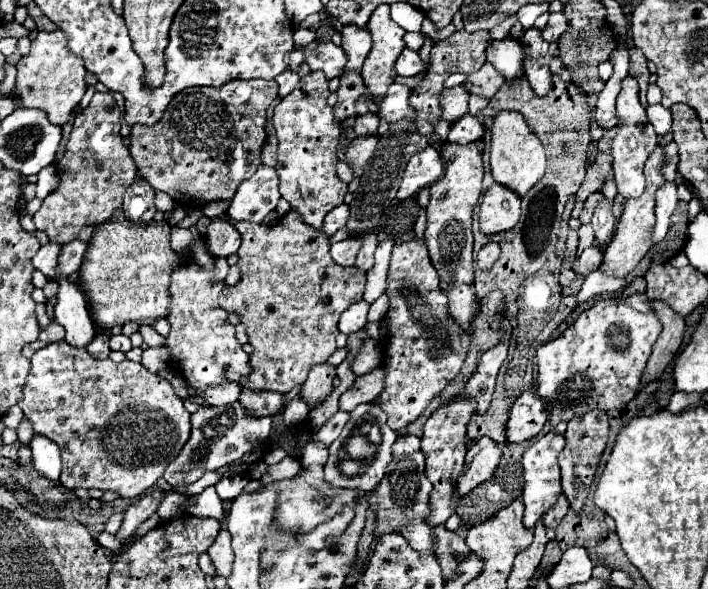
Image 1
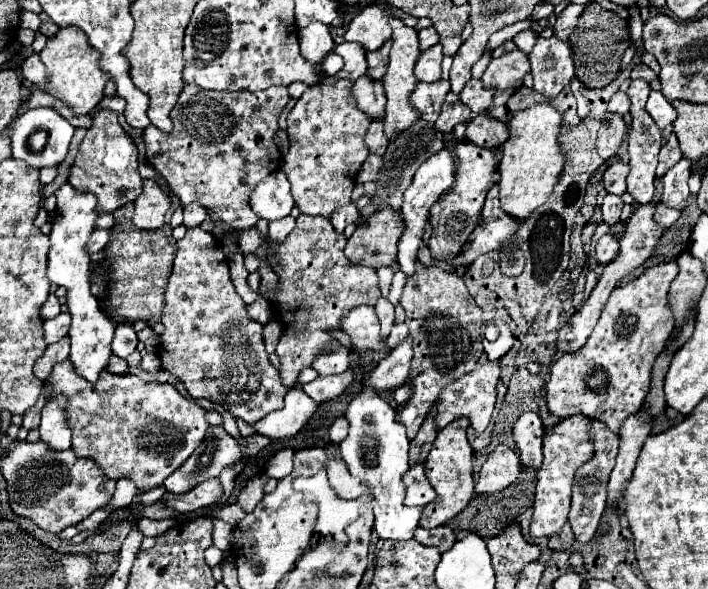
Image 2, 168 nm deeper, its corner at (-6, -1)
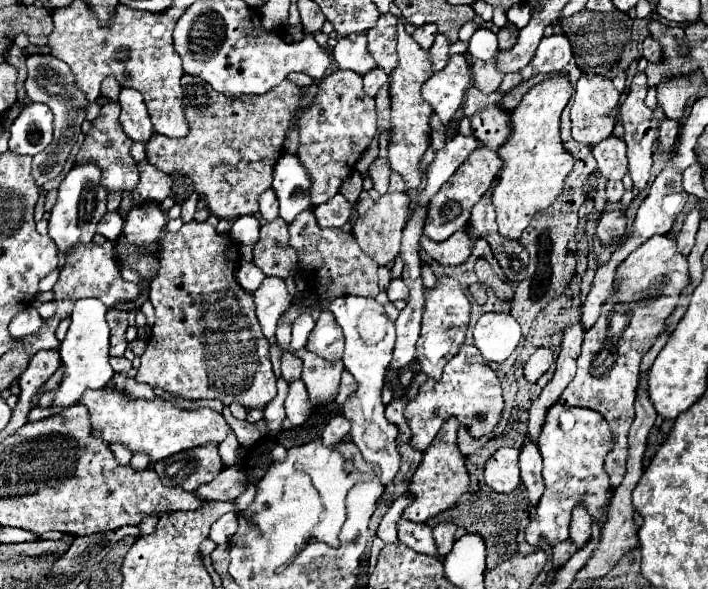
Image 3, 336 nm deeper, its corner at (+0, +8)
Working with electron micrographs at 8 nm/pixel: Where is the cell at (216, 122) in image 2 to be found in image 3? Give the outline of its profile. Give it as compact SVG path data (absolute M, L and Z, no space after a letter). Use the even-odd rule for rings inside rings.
M184 74L182 76L182 88L184 88L184 114L186 122L190 126L190 134L184 138L166 138L160 134L152 134L146 142L146 160L160 168L166 174L186 174L196 184L196 192L206 200L208 208L214 216L224 220L236 220L242 214L258 214L258 196L272 186L272 168L278 162L278 156L282 156L284 146L284 134L290 126L292 114L300 110L300 88L292 84L290 80L284 80L282 84L274 86L268 94L254 94L254 96L242 96L242 98L228 98L220 92L216 92L210 84L204 80Z

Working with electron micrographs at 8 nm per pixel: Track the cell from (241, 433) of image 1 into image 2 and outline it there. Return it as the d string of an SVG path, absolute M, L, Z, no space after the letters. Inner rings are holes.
M210 427L210 433L206 437L206 441L202 441L196 451L192 453L192 457L188 457L188 461L184 461L184 465L180 465L180 469L176 469L176 473L168 475L166 481L164 481L164 489L168 493L188 493L188 489L194 489L196 485L200 485L202 481L210 479L210 477L218 477L222 473L222 469L226 465L234 465L238 463L240 459L244 457L252 457L256 455L260 449L264 449L272 439L270 437L264 437L264 435L252 435L252 437L246 437L244 439L244 445L240 445L236 439L232 439L224 427Z

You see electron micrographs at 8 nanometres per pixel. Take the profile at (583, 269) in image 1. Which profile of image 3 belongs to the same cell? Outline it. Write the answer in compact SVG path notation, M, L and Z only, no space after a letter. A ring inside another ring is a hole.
M604 212L598 222L598 238L602 244L618 242L626 232L624 212Z

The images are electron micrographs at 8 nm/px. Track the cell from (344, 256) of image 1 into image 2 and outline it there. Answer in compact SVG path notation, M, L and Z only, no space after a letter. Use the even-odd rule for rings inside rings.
M382 209L362 219L346 243L346 257L372 269L392 267L396 263L396 245L404 231L402 213Z

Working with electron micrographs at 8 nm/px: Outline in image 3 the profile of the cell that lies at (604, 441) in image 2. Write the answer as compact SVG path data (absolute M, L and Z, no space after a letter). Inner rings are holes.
M582 502L576 504L570 520L570 538L578 548L582 548L582 544L586 544L586 540L590 538L590 524L592 524L592 518L588 514L588 508Z

